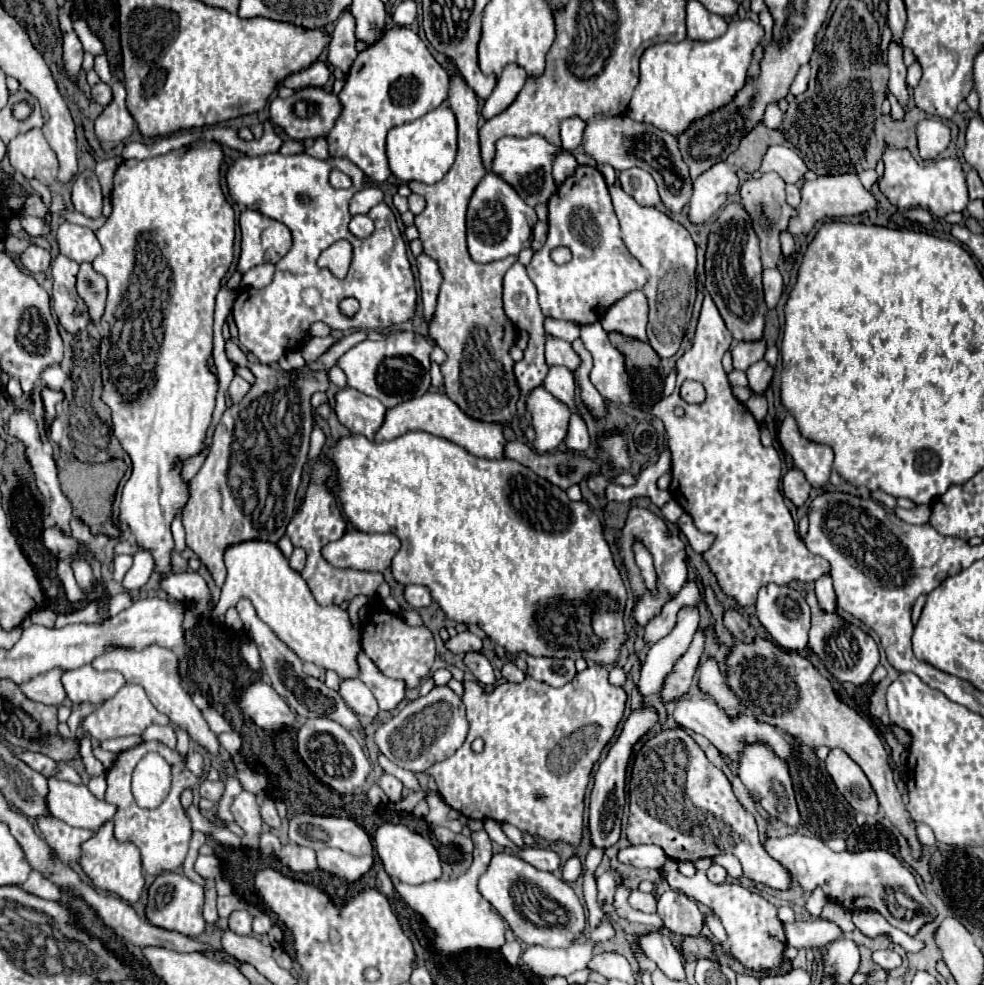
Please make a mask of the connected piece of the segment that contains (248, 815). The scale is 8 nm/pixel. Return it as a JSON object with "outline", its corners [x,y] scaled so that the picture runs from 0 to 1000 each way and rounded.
{"outline":[[[246,803],[244,807],[238,809],[234,823],[238,827],[238,834],[250,844],[250,850],[246,850],[246,858],[260,860],[264,844],[266,844],[266,831],[264,831],[258,807],[252,803]]]}

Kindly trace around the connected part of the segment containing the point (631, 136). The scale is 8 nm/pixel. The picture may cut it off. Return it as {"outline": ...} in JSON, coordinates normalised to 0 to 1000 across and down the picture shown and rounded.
{"outline":[[[604,119],[596,125],[593,153],[596,157],[604,159],[606,165],[618,165],[626,174],[634,174],[640,170],[657,172],[669,186],[669,196],[675,210],[683,216],[691,216],[693,210],[701,204],[703,180],[685,137],[679,137],[663,127],[642,123],[640,119]]]}

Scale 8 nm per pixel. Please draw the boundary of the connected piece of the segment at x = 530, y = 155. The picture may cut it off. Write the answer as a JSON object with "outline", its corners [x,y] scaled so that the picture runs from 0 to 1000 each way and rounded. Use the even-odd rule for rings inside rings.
{"outline":[[[510,139],[504,145],[504,159],[500,165],[500,174],[510,178],[524,194],[526,198],[537,206],[537,208],[545,208],[545,206],[555,206],[559,202],[559,176],[561,176],[561,163],[563,163],[563,155],[569,155],[571,151],[565,147],[559,147],[559,143],[555,143],[553,139],[535,139],[535,141],[526,141],[526,139]]]}

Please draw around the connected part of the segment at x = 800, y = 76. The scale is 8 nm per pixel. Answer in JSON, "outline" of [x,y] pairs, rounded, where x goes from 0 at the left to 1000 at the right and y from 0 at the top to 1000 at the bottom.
{"outline":[[[815,66],[815,70],[811,70],[805,86],[803,86],[803,94],[805,96],[813,96],[819,92],[821,88],[821,78],[823,78],[823,66]]]}

